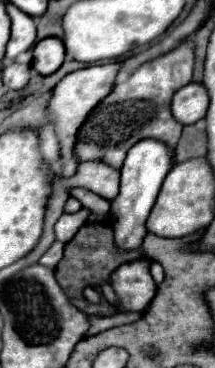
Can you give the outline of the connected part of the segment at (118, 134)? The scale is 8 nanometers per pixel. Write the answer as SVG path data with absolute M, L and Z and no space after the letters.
M182 41L170 53L140 65L126 81L114 83L110 95L106 95L86 117L78 129L74 157L84 161L104 161L112 169L122 169L128 149L142 139L158 139L172 149L172 165L176 165L174 149L182 133L182 125L170 113L172 95L192 81L194 67L194 43Z

